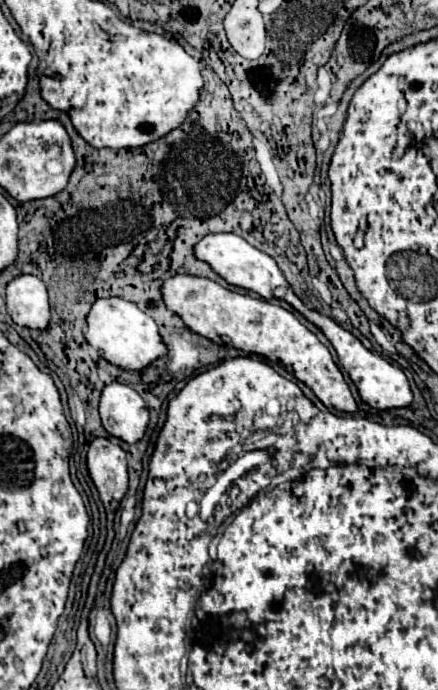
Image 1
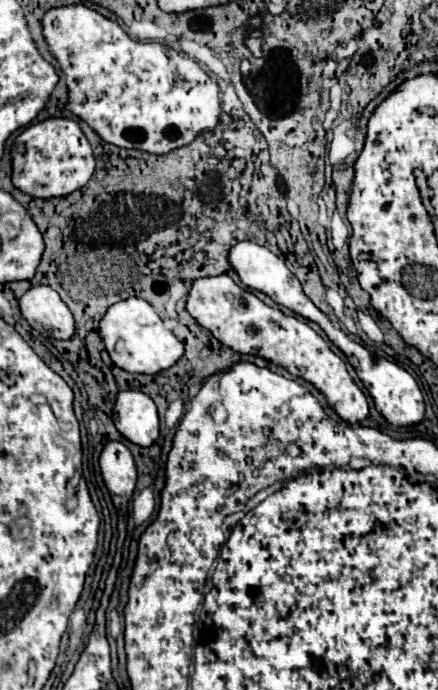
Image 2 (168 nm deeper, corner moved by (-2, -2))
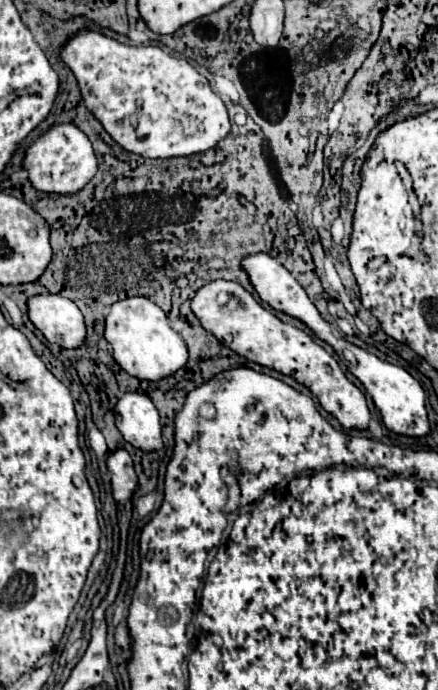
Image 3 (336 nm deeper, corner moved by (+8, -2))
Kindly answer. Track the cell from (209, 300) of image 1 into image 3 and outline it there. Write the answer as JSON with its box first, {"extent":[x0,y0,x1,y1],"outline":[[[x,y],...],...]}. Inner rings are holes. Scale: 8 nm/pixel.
{"extent":[190,279,370,429],"outline":[[[224,279],[210,281],[196,291],[190,301],[190,309],[200,319],[202,327],[220,343],[234,349],[234,353],[278,373],[290,375],[298,383],[308,387],[318,397],[322,409],[334,415],[344,429],[368,427],[370,411],[366,405],[366,397],[354,383],[348,381],[338,361],[328,355],[308,333],[282,323],[274,313],[266,311],[242,285]]]}

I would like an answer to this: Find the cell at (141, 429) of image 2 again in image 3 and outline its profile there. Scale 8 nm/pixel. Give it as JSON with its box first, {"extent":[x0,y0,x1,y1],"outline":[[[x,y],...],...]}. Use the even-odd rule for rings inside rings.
{"extent":[116,393,162,451],"outline":[[[124,393],[116,403],[116,427],[124,441],[142,451],[162,447],[160,417],[154,403],[142,393]]]}

